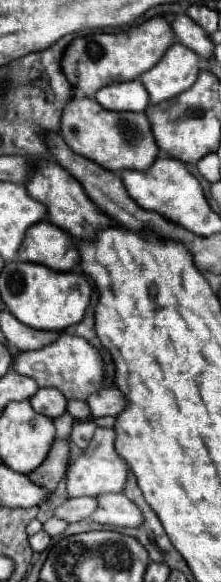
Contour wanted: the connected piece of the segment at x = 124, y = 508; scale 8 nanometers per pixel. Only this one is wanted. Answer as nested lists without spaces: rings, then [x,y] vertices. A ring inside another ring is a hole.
[[[100,495],[100,505],[96,513],[92,513],[92,519],[102,525],[114,525],[114,527],[138,527],[144,523],[144,515],[136,503],[132,503],[126,495]]]

